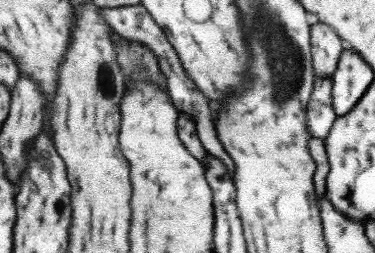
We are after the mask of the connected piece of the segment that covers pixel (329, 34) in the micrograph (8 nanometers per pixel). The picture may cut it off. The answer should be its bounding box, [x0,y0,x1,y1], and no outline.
[311,20,346,78]

